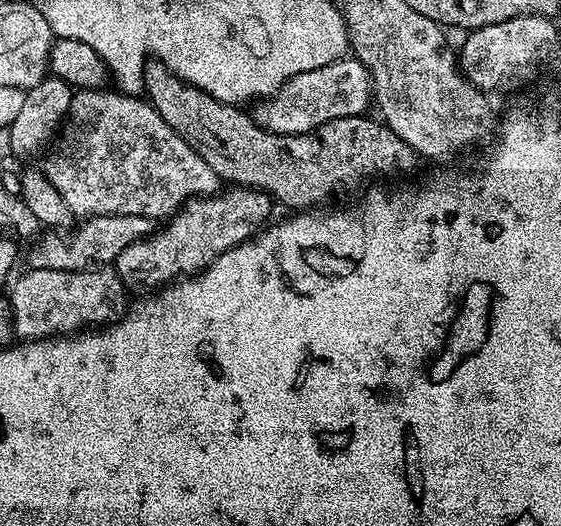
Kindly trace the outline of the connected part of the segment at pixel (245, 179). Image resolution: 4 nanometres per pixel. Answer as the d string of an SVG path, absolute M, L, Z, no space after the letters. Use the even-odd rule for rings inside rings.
M152 60L144 67L144 89L147 101L153 108L210 164L210 168L225 183L238 186L247 186L250 190L263 190L271 194L277 203L284 206L293 206L296 212L305 208L316 208L328 198L328 194L336 194L339 190L352 190L355 186L363 184L367 178L375 174L404 174L412 170L418 163L418 155L410 148L410 144L403 142L394 131L385 126L383 121L375 117L368 118L364 114L358 116L346 116L338 120L330 120L318 128L314 128L305 134L275 134L266 128L262 128L251 115L239 105L230 102L220 102L216 95L202 92L198 86L189 86L176 75L174 70L169 70L165 63Z

